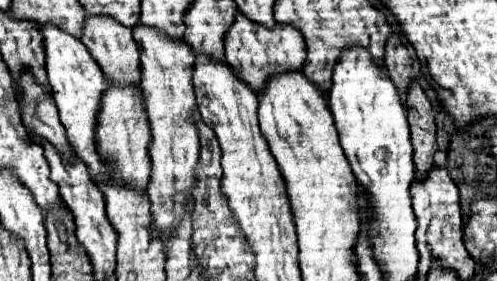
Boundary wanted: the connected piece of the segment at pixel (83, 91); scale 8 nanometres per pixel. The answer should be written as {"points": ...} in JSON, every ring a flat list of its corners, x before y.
{"points":[[50,24,42,28,42,34,46,50,46,72,54,102,58,104,58,116,62,116,62,126,68,132,66,136,70,136,70,144,74,144,74,152,78,152,78,158,84,160,90,174,98,176,98,172,106,172,106,168,102,168,102,160,98,160,98,152,94,152,94,120,98,120,98,96,106,92,106,78,102,76,102,70,82,40]]}

